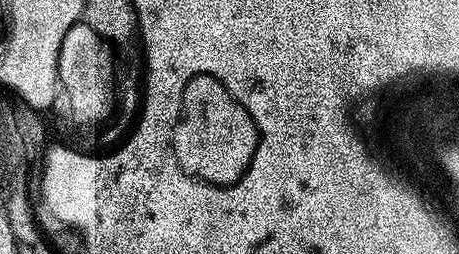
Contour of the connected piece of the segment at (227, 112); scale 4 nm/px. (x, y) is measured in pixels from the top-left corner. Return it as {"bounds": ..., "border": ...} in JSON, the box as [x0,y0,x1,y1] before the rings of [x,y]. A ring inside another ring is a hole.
{"bounds":[173,75,258,185],"border":[[[198,75],[188,81],[182,96],[182,116],[173,131],[174,154],[186,174],[210,185],[233,185],[246,173],[258,146],[258,139],[255,121],[218,79],[210,75]]]}

